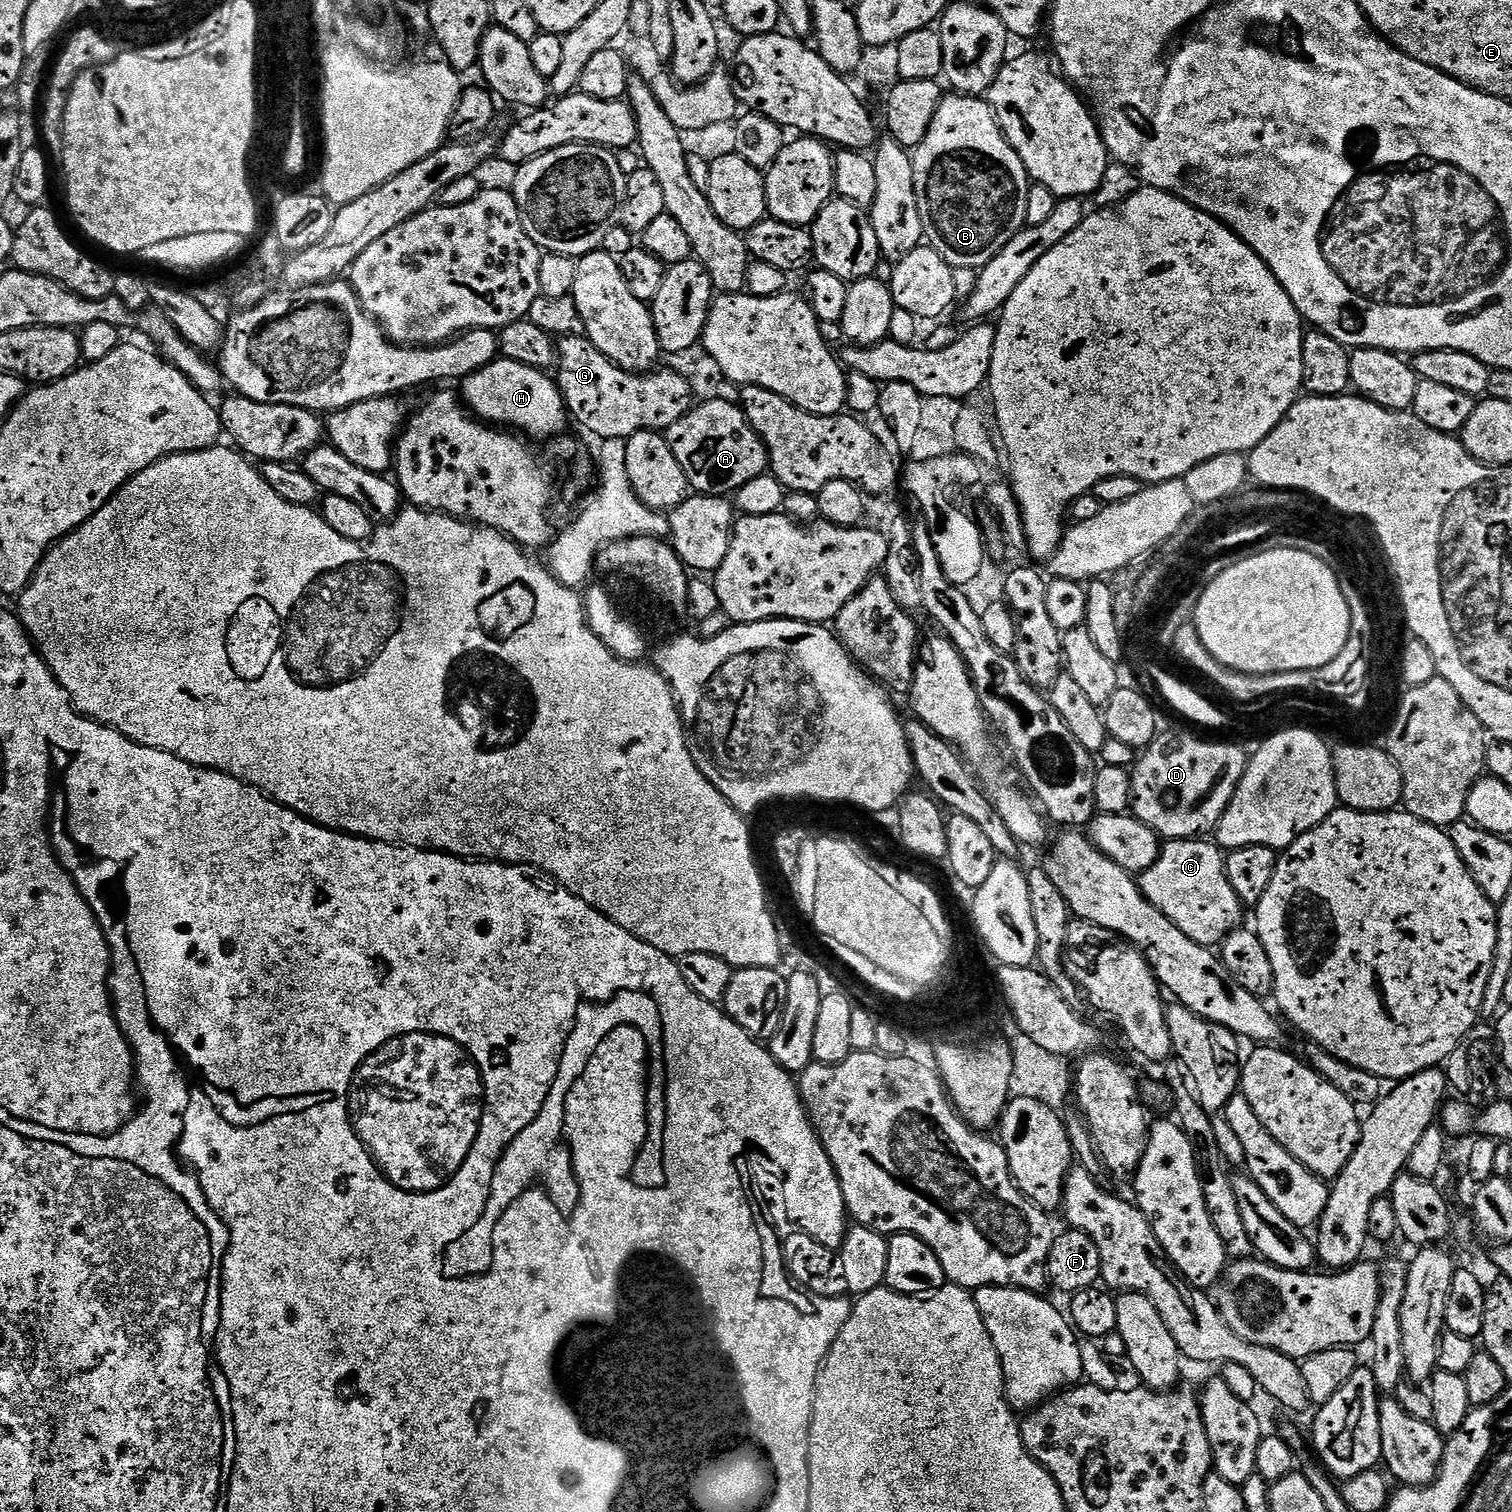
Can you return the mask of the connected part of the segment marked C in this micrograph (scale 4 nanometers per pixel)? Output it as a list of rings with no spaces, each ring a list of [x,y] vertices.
[[[1204,838],[1168,840],[1161,847],[1154,866],[1139,873],[1138,883],[1143,896],[1166,914],[1186,938],[1205,946],[1216,946],[1241,927],[1243,920],[1240,919],[1246,908],[1230,884],[1225,853],[1215,843],[1206,841]]]

